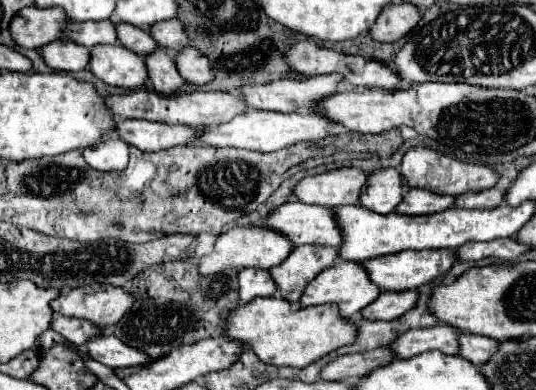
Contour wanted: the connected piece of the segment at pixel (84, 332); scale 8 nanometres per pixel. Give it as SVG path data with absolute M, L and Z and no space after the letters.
M54 316L50 328L76 346L82 346L88 338L92 338L100 332L94 326L90 326L90 322L76 320L76 318L64 318L64 316Z

